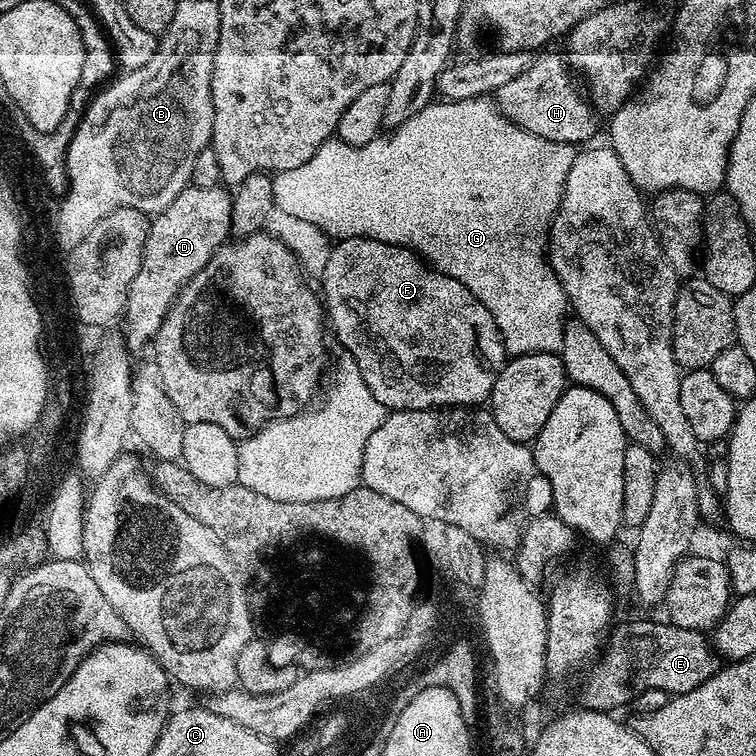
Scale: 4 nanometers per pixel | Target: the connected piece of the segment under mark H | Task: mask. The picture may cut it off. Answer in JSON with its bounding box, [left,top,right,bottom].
[494,55,598,146]

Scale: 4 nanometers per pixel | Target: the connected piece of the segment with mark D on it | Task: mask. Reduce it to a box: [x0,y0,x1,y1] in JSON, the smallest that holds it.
[122,187,233,344]

